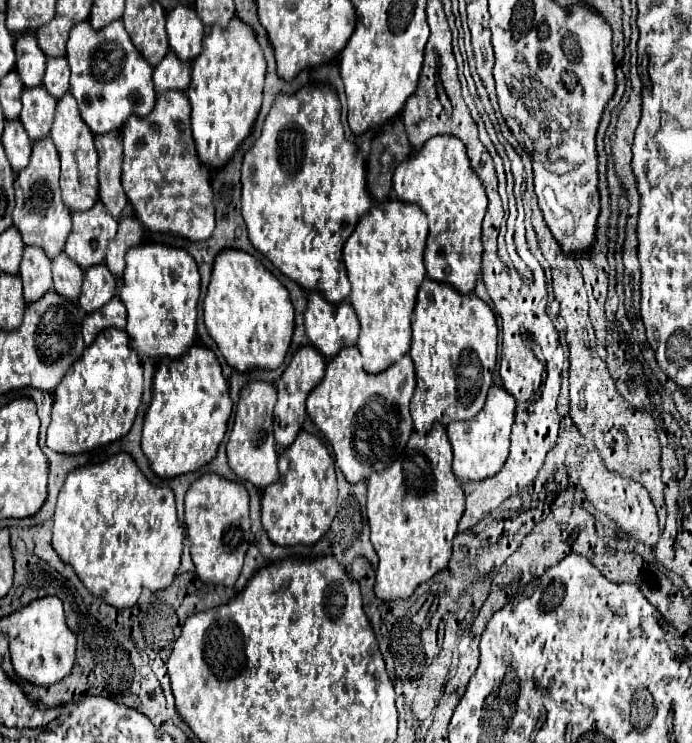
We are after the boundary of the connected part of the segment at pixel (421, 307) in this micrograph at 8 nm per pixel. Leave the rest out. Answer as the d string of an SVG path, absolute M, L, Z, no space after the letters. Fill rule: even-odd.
M423 279L413 311L411 359L415 363L415 395L411 417L415 431L427 431L435 421L447 425L473 419L485 405L497 365L497 319L475 293L459 293L449 283Z

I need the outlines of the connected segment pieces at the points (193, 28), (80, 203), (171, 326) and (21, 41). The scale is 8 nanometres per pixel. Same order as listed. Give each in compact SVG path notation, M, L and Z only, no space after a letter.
M179 5L167 13L167 35L169 47L183 61L193 61L201 51L205 27L191 7Z
M71 93L57 101L57 113L51 129L51 139L61 157L61 191L65 205L71 211L85 211L97 201L97 153L93 145L93 133L79 115L77 101Z
M143 243L125 253L125 273L119 297L127 307L127 333L131 347L147 357L183 355L197 341L199 271L195 259L181 247Z
M25 31L15 39L15 53L17 53L17 73L25 87L37 87L43 81L45 73L45 53L41 51L33 33Z

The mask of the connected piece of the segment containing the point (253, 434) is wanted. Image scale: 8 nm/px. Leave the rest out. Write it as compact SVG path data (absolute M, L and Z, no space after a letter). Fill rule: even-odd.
M249 381L239 395L235 423L227 441L229 467L241 481L253 483L257 489L265 489L277 481L277 451L273 437L273 405L277 401L277 389L267 381Z

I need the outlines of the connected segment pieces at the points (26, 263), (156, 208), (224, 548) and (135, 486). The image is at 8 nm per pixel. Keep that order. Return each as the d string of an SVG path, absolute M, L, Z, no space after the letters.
M25 247L19 277L23 279L27 303L41 299L51 289L51 259L41 247Z
M165 91L157 95L157 103L147 117L131 115L123 127L125 145L125 167L123 167L123 187L129 203L135 207L137 219L155 233L177 233L189 241L207 241L215 229L215 205L211 171L203 167L197 157L195 141L191 135L191 103L181 91Z
M205 473L199 477L185 495L185 527L199 579L205 583L221 583L233 587L241 573L251 535L249 493L245 485L239 481L223 479L215 473Z
M119 453L105 463L85 465L71 471L57 499L53 515L53 549L69 563L85 587L117 609L133 607L143 589L161 591L169 587L181 563L185 531L175 515L175 497L171 487L153 485L129 453Z

